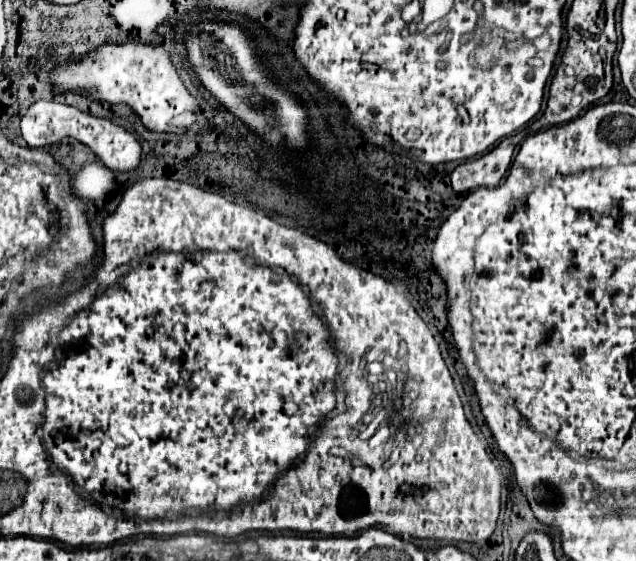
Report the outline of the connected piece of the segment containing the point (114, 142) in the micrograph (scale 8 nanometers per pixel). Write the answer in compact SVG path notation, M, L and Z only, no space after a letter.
M38 101L38 103L34 103L26 111L26 115L22 117L20 125L22 125L24 141L28 143L28 147L34 147L34 149L54 145L54 143L62 141L62 137L74 137L80 143L88 145L102 161L104 161L104 151L140 151L140 143L126 129L114 125L108 119L92 117L90 113L82 113L80 109L58 103L58 101Z

